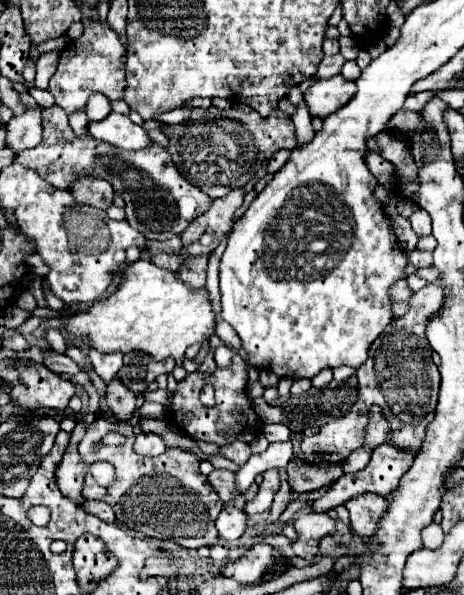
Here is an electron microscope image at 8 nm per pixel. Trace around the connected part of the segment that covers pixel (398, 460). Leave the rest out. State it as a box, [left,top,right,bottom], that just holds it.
[310,443,416,513]

